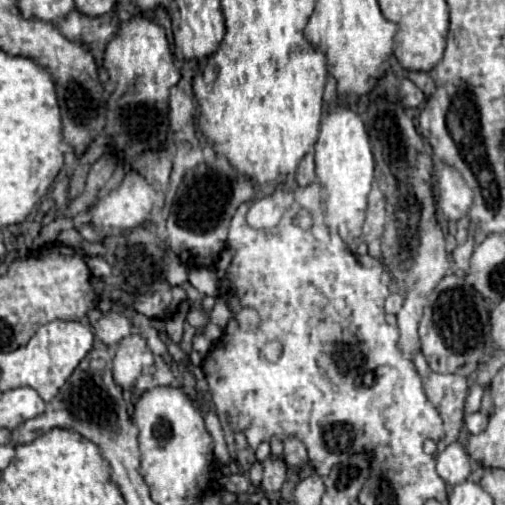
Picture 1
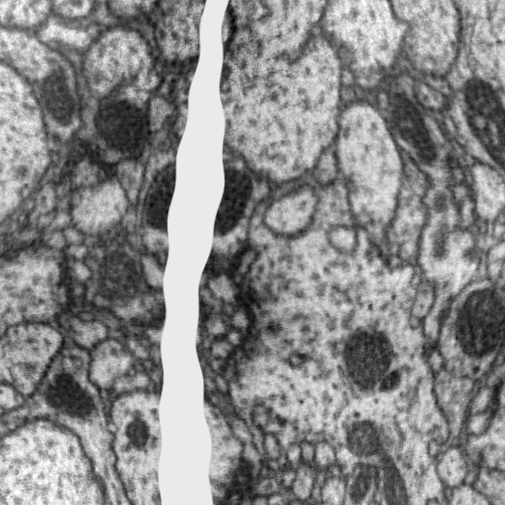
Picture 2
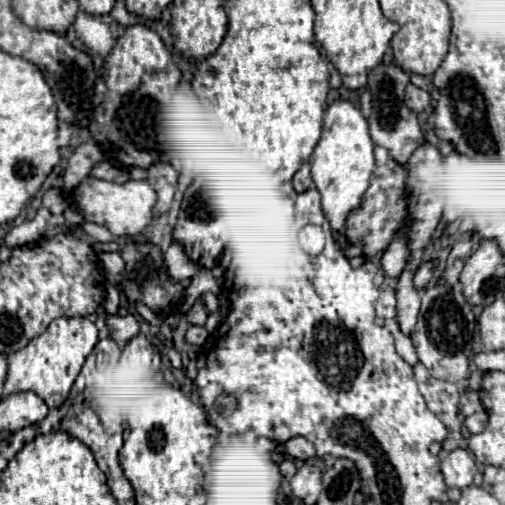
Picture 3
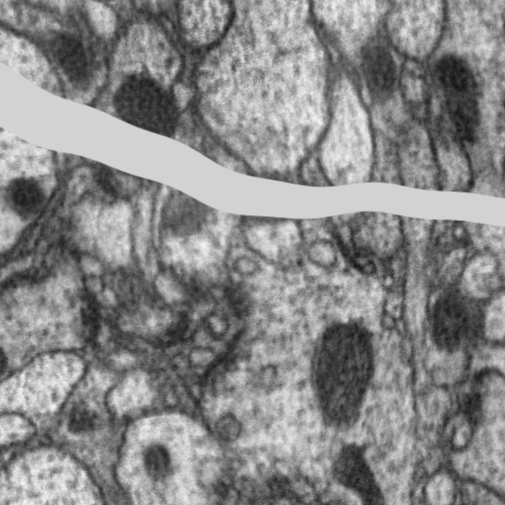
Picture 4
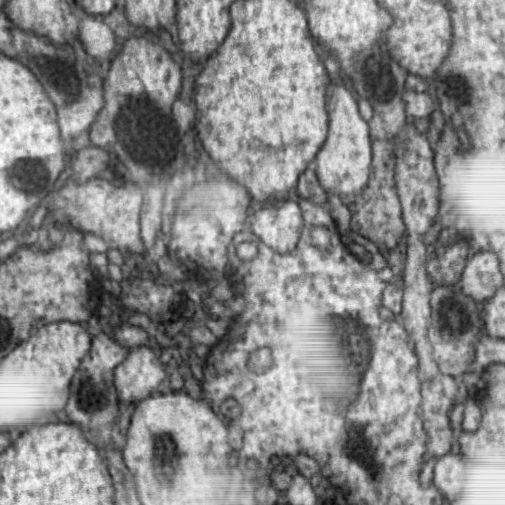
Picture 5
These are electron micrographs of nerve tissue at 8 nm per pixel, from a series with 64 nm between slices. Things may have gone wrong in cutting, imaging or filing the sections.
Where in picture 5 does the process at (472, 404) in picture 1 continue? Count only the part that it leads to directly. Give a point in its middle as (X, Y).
(456, 414)

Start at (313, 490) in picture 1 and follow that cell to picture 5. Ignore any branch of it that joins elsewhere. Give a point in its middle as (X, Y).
(300, 495)

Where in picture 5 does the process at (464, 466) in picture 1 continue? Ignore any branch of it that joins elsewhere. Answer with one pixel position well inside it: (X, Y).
(451, 478)

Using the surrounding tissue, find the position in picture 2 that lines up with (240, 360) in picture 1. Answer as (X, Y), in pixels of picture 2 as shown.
(264, 367)

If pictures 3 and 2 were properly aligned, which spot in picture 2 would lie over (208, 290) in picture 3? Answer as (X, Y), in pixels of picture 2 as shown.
(227, 300)

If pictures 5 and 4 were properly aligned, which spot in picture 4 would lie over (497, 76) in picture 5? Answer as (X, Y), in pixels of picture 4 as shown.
(491, 61)

